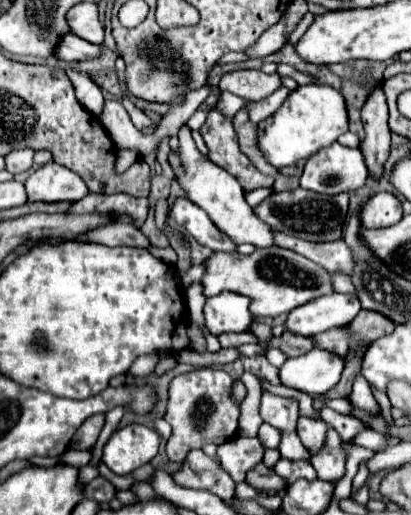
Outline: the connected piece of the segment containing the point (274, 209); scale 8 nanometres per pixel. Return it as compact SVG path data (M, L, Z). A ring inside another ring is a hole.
M296 188L292 192L274 192L260 206L254 208L254 214L270 224L272 228L290 234L294 238L302 238L308 242L334 242L342 236L342 224L348 214L348 194L324 196L304 188Z

